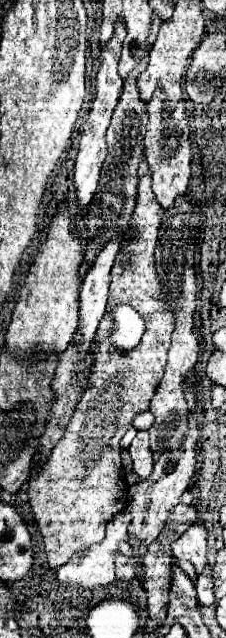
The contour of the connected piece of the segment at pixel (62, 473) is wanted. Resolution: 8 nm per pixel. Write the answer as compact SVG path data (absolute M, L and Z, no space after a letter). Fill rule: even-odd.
M145 171L139 177L139 197L131 219L131 231L137 231L137 241L127 245L127 251L115 259L107 305L109 309L117 303L135 307L145 319L145 333L137 347L131 351L119 351L111 345L111 341L107 341L111 331L107 315L101 319L91 345L93 365L81 399L75 405L63 437L53 447L51 457L43 461L41 471L29 479L29 503L43 535L51 569L59 569L71 557L81 555L87 547L103 541L109 519L121 513L127 505L127 485L123 479L125 473L119 457L119 441L127 429L131 429L133 415L149 409L149 401L163 377L167 349L175 327L173 313L165 307L167 291L163 289L155 269L161 211L163 209L151 191L151 173Z

